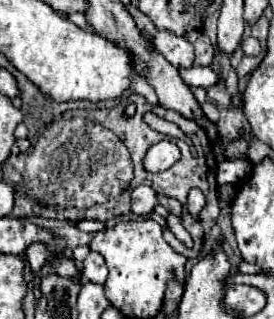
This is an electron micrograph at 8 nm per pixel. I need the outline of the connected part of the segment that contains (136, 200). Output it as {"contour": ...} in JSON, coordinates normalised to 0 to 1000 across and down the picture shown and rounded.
{"contour":[[[504,580],[474,618],[482,618],[482,668],[504,680],[547,680],[547,668],[584,643],[569,599],[540,580]]]}

